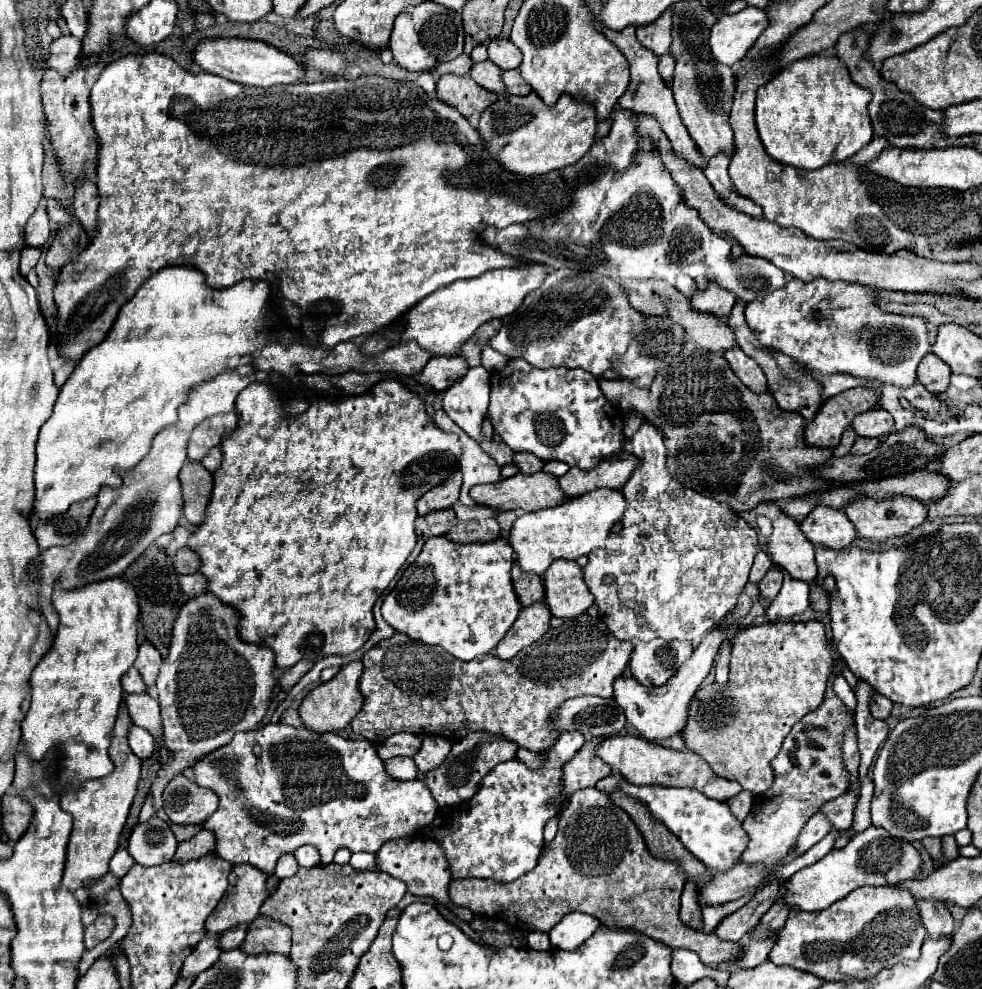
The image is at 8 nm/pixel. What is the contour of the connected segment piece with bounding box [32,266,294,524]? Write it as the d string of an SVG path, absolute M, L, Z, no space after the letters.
M174 266L152 274L134 298L122 306L104 342L84 354L72 376L60 388L52 418L40 428L32 518L46 524L50 518L64 514L74 502L94 498L102 486L122 486L118 470L132 470L148 454L154 434L158 434L162 426L176 422L176 410L180 402L186 400L192 386L216 376L232 364L232 358L252 354L268 342L290 344L294 334L286 334L286 330L278 328L270 330L270 310L266 310L266 306L266 282L240 282L226 290L210 290L198 270Z

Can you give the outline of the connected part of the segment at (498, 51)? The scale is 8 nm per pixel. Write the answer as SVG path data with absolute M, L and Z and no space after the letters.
M494 38L488 44L488 58L500 68L500 70L512 70L518 68L522 62L520 50L510 42L502 38Z

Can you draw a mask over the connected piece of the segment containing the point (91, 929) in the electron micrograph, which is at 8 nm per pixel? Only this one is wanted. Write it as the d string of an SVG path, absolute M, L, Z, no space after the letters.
M98 916L86 930L84 930L84 946L86 950L94 948L98 942L106 940L114 930L114 918L112 916Z

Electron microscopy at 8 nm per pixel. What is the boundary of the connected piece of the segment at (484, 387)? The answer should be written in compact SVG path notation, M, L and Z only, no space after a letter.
M478 366L470 368L464 378L454 382L442 398L444 412L476 442L484 442L482 422L488 410L490 374Z

